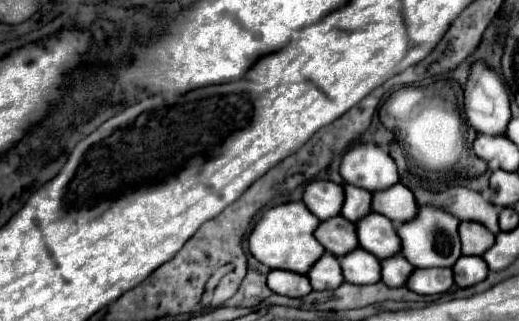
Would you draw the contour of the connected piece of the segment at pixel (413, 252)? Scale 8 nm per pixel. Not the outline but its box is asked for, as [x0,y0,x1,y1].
[396,206,460,268]

